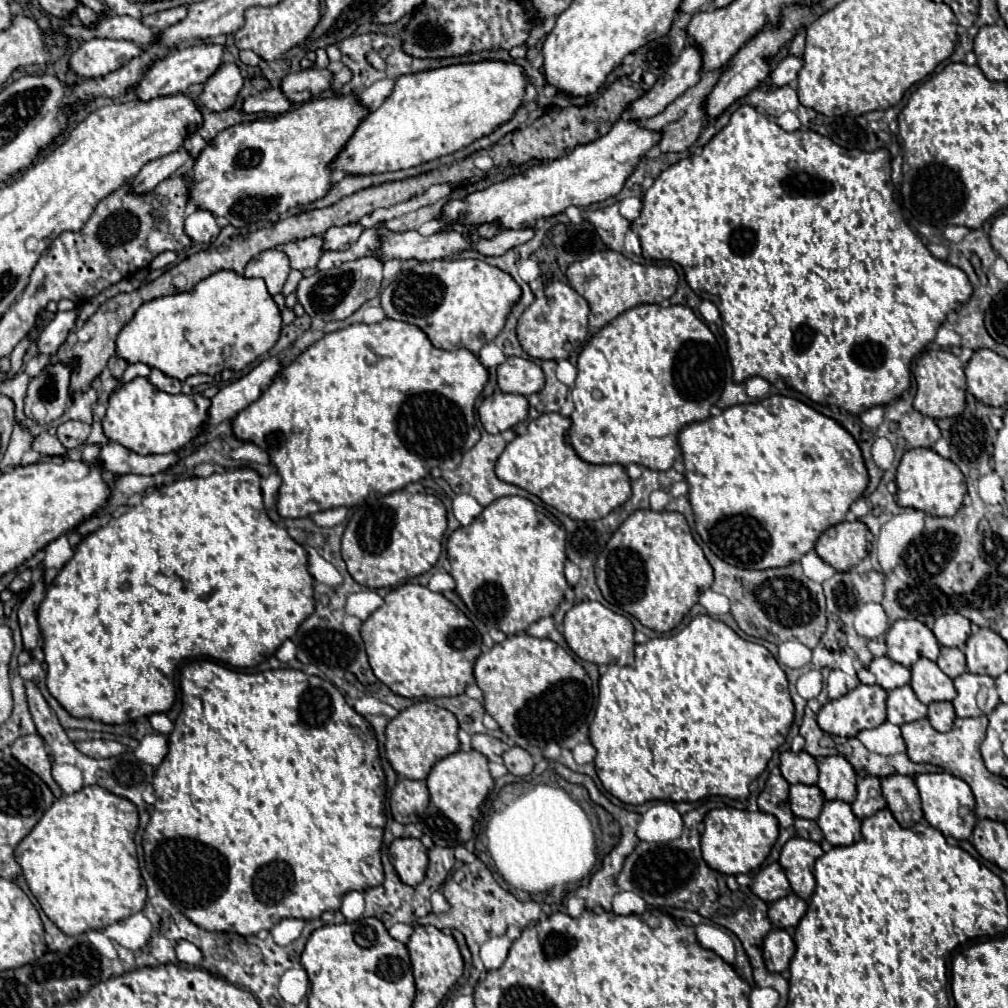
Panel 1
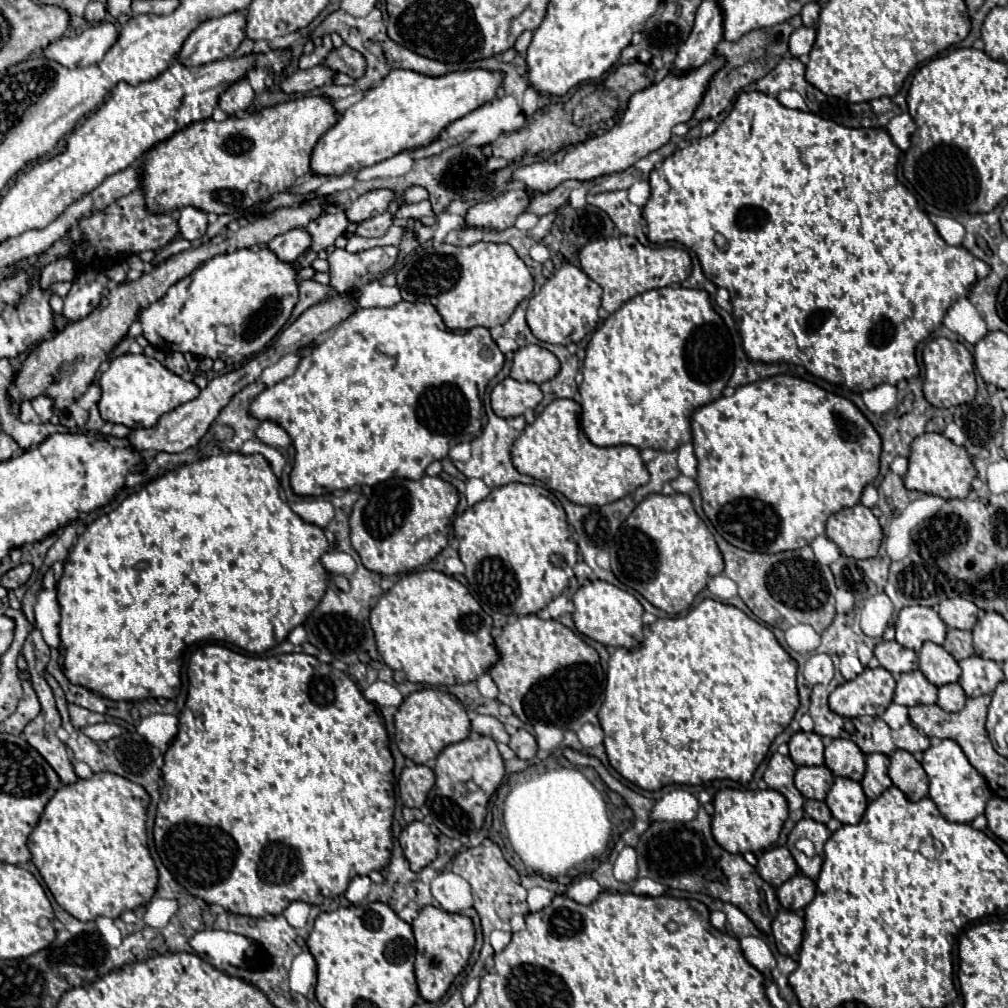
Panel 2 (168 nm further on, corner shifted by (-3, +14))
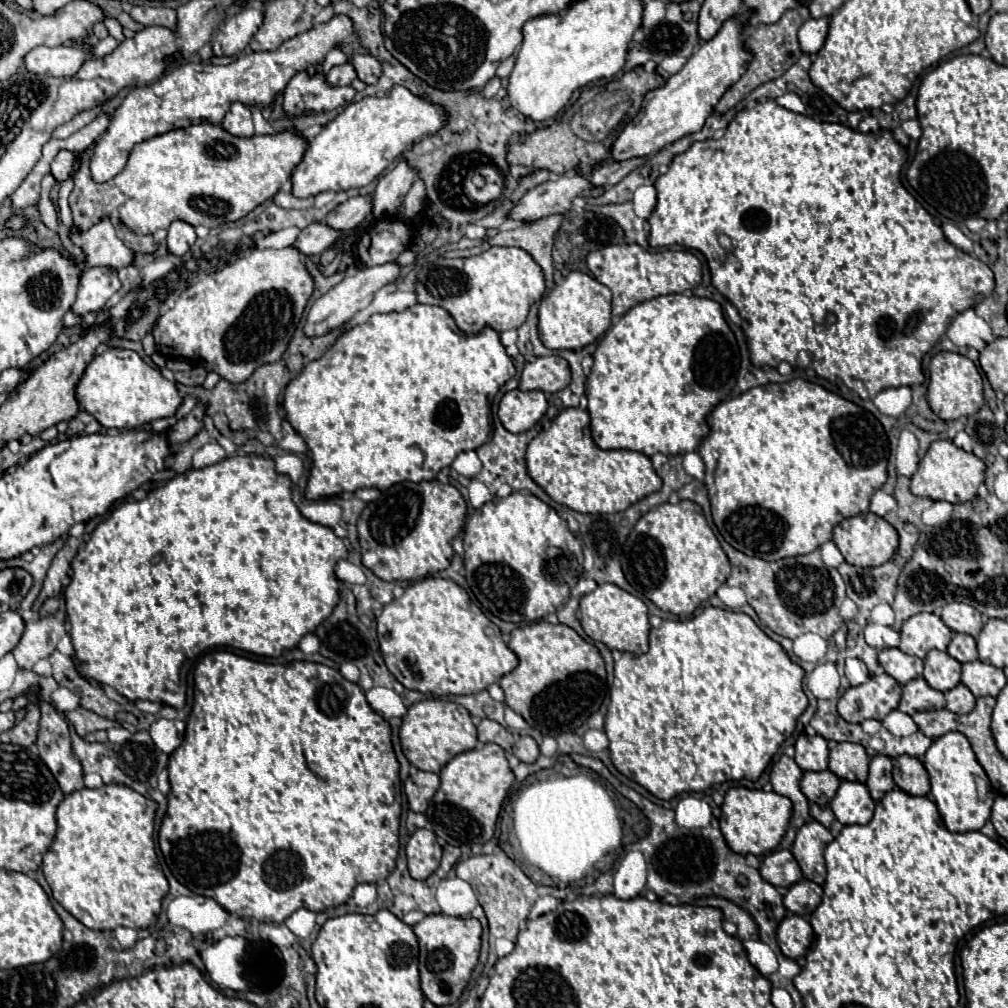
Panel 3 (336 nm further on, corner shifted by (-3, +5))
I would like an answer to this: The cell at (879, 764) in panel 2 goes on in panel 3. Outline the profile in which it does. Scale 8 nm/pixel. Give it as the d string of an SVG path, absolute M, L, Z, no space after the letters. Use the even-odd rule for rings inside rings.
M874 756L870 760L870 772L866 780L870 796L878 802L884 798L886 792L894 790L896 784L892 780L892 760L888 756Z

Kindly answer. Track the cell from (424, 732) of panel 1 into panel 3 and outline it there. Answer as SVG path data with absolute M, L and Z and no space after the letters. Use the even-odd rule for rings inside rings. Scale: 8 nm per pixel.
M426 698L412 704L406 716L402 718L400 744L404 756L410 760L412 766L424 772L438 774L442 766L456 754L476 748L478 740L476 740L476 726L472 724L472 718L464 706L440 698Z

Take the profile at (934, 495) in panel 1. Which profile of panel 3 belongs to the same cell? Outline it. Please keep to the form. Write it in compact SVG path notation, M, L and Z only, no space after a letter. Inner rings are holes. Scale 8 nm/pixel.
M938 440L930 444L928 452L918 464L916 474L910 478L910 492L914 496L930 500L946 500L950 504L970 502L976 498L976 490L984 482L984 468L986 466L974 454L956 448L950 440Z

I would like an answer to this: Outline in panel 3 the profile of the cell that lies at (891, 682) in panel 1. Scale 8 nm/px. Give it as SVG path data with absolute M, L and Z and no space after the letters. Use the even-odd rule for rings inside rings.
M884 648L878 652L878 662L888 676L898 684L906 684L922 674L922 660L918 656L904 654L898 648Z

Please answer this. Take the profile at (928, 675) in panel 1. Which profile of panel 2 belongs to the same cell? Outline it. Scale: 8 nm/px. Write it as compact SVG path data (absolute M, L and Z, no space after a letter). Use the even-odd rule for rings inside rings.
M926 641L926 645L918 653L918 659L920 659L920 671L936 687L954 683L960 677L958 661L944 647L936 643Z

